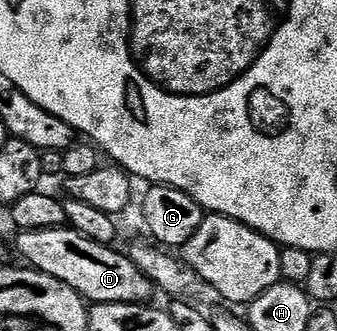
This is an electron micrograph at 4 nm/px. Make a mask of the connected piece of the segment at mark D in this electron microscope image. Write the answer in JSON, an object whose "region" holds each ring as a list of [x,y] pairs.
{"region":[[[67,226],[58,228],[26,229],[17,231],[16,248],[20,251],[20,256],[25,265],[29,268],[37,268],[42,274],[50,274],[58,278],[58,282],[66,282],[79,296],[83,296],[85,301],[92,304],[109,304],[110,302],[122,302],[123,304],[147,304],[153,298],[154,285],[142,270],[131,260],[128,254],[123,251],[115,252],[115,247],[99,244],[82,234],[78,234]]]}

